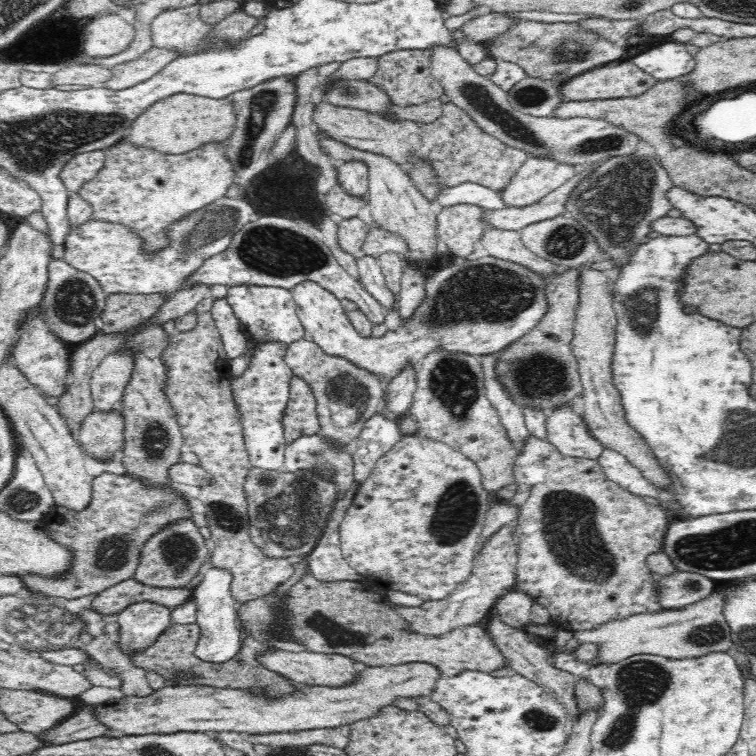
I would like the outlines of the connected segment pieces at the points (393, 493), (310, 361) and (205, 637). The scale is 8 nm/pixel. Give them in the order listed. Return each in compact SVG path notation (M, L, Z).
M418 434L403 435L384 456L381 456L374 465L370 476L360 483L356 497L344 516L340 526L339 540L344 559L356 573L366 579L366 583L394 588L406 594L414 594L424 601L439 601L446 598L453 590L460 586L461 582L468 579L473 572L476 554L480 548L481 535L484 530L485 518L491 506L491 494L483 487L482 475L477 463L466 455L454 450L447 444L436 442Z
M309 337L290 343L284 361L292 369L294 376L303 378L310 385L317 398L316 414L320 421L320 435L324 435L336 447L351 446L364 423L378 412L396 419L407 416L416 392L418 366L412 363L404 365L390 382L384 384L372 371L358 367L344 357L326 354Z
M207 567L193 588L193 600L196 603L196 618L200 630L200 641L194 654L206 662L226 662L242 648L242 634L236 602L230 590L233 577L228 570Z

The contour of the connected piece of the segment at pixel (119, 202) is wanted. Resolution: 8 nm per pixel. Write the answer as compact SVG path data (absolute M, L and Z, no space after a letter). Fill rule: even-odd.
M120 142L105 151L104 167L92 180L82 184L75 194L88 201L92 207L92 217L102 221L112 221L130 227L144 239L144 249L155 253L169 245L167 226L185 219L191 212L224 197L226 191L236 180L232 164L227 158L224 142L209 142L197 146L185 154L161 154L154 149Z

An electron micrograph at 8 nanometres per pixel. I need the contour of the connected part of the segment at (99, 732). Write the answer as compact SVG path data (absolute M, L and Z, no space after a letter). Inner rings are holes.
M94 705L85 706L75 715L64 719L44 732L38 733L37 737L45 744L58 746L58 744L105 736L105 732L109 731L109 728L95 717L93 708Z

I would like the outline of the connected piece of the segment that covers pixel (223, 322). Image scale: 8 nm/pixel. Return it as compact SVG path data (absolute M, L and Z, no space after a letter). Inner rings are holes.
M227 298L213 299L213 306L211 308L215 325L218 327L221 339L223 340L223 347L228 355L228 358L238 358L240 356L251 357L253 348L247 348L246 343L249 341L240 330L240 321L234 315L232 306L228 303Z

